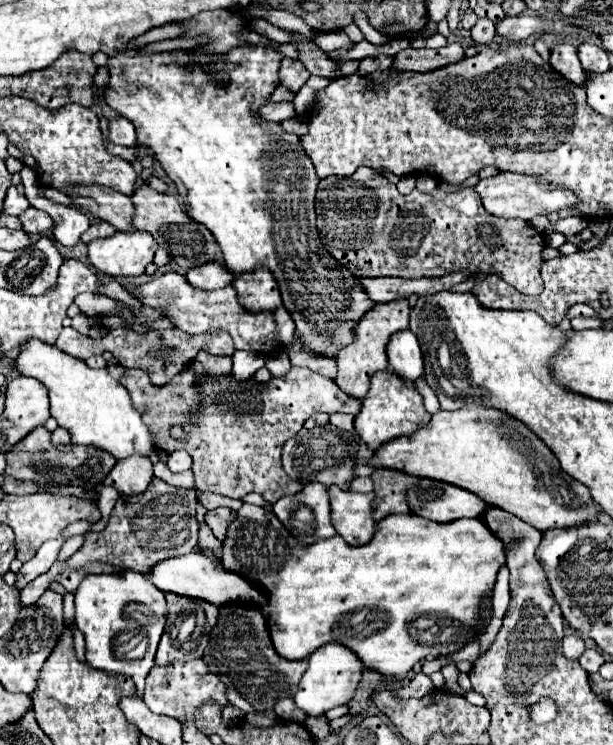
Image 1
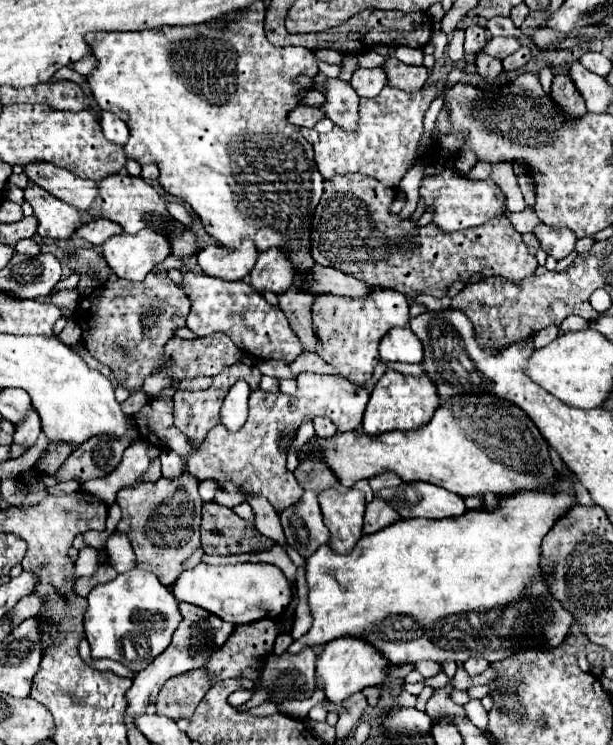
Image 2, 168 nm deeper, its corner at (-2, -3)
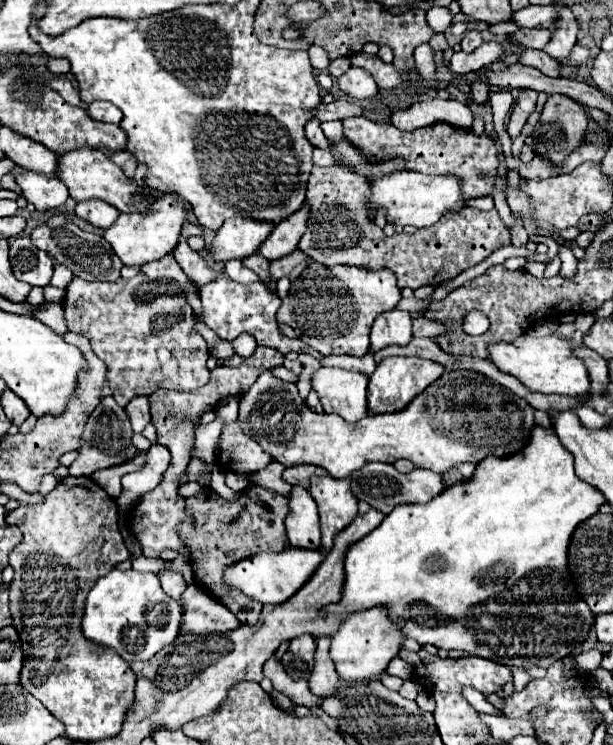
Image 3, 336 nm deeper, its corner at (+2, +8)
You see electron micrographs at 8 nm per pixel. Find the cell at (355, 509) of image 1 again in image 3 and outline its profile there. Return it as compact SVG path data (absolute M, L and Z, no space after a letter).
M313 476L309 494L319 508L321 546L329 552L335 534L347 528L357 516L357 500L349 490L349 480L333 476Z

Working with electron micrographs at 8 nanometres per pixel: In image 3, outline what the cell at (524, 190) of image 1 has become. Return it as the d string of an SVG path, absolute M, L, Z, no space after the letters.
M393 172L387 176L367 176L371 184L369 196L369 218L375 220L377 210L385 210L387 222L391 224L411 224L415 228L425 228L435 224L443 212L459 212L463 208L461 182L455 176L425 176L419 172Z

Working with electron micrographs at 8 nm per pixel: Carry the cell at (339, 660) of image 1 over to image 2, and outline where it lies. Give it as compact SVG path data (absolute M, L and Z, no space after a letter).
M339 637L323 647L323 653L317 659L317 677L323 683L323 691L327 699L333 703L343 703L353 693L363 691L365 687L371 685L379 685L385 679L387 665L389 663L381 655L377 655L377 651L369 643L363 643L363 639Z

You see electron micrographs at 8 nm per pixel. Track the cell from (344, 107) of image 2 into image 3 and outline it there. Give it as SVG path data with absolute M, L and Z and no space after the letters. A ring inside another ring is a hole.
M365 116L343 120L345 138L365 156L373 158L373 164L383 160L403 158L405 170L421 172L421 174L451 174L459 176L465 200L489 196L497 178L499 158L495 138L489 134L473 134L471 130L453 128L445 122L437 122L427 128L419 128L415 132L397 130L393 124L377 124ZM387 156L387 158L385 158Z

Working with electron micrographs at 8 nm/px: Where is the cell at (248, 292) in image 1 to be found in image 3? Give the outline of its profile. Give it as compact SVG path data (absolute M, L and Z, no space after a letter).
M309 202L301 206L301 212L295 212L293 216L289 216L289 220L281 220L281 224L275 226L269 238L261 244L259 254L265 256L267 260L279 260L297 250L297 244L305 234L307 218L309 218Z

